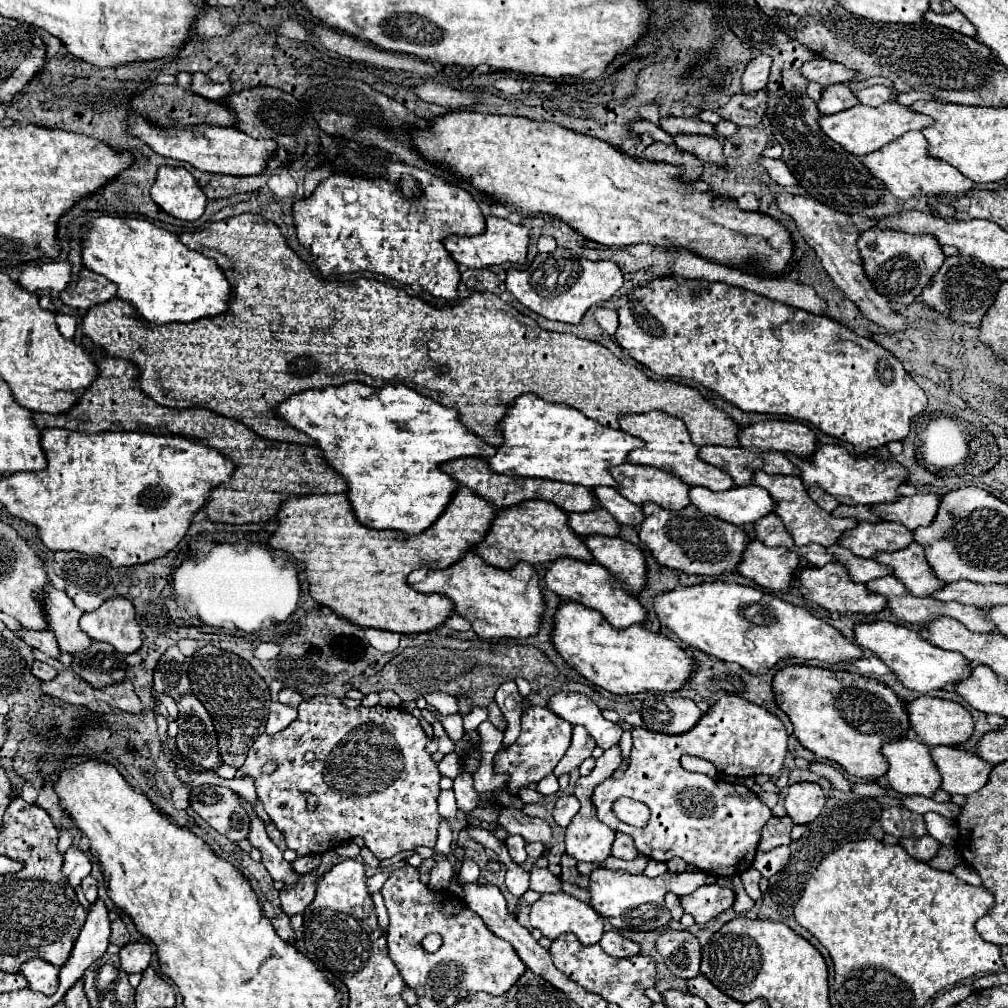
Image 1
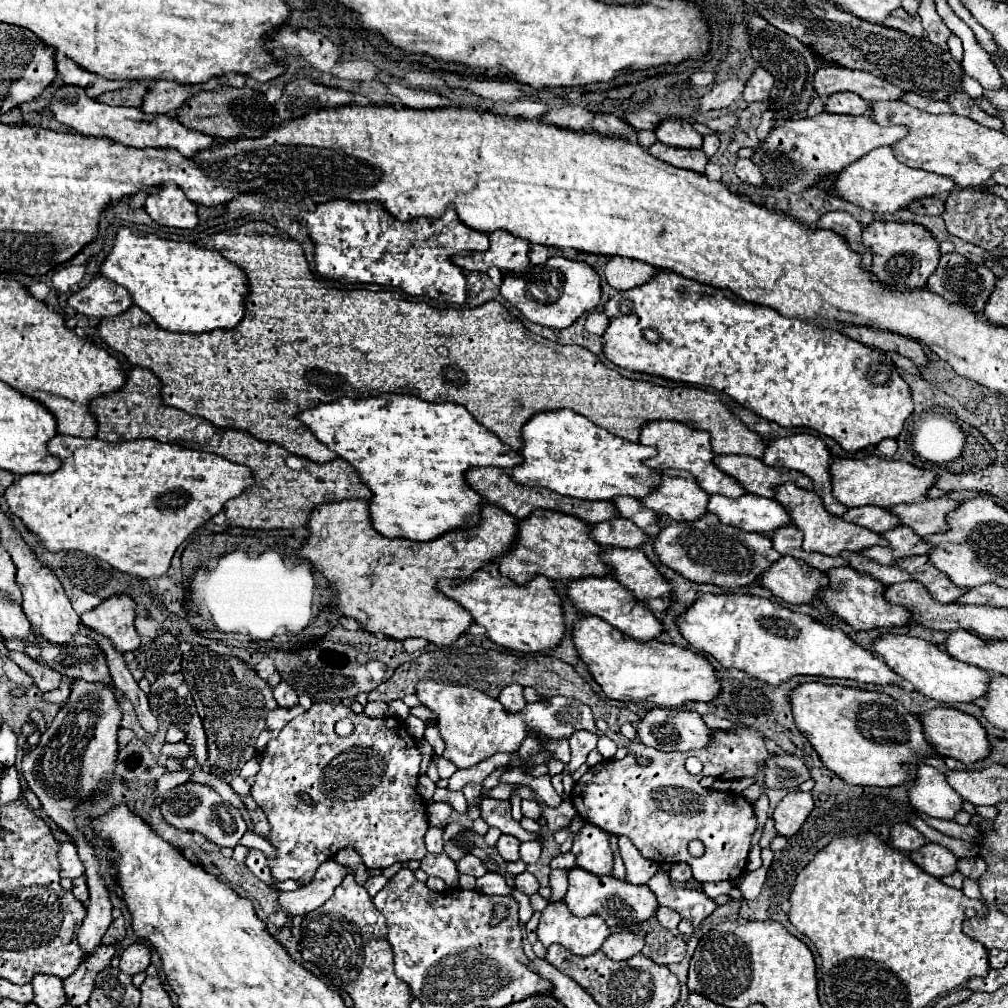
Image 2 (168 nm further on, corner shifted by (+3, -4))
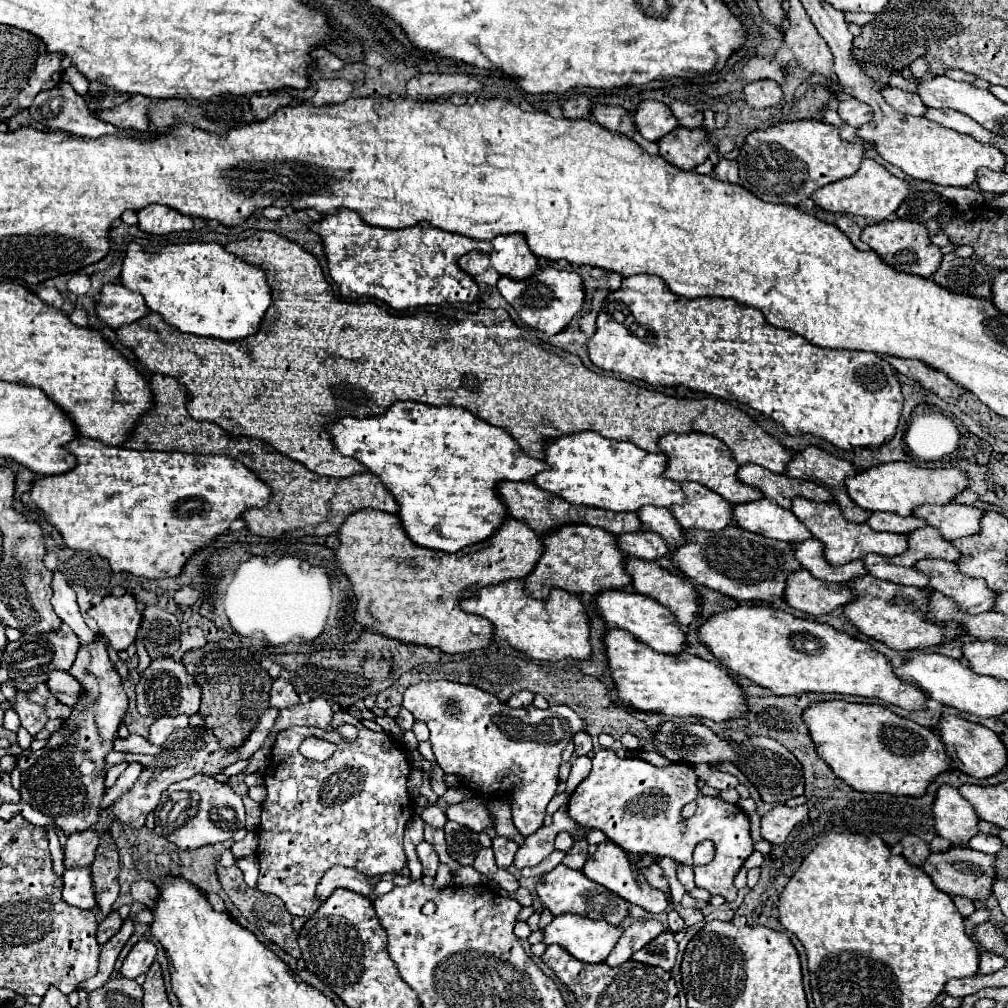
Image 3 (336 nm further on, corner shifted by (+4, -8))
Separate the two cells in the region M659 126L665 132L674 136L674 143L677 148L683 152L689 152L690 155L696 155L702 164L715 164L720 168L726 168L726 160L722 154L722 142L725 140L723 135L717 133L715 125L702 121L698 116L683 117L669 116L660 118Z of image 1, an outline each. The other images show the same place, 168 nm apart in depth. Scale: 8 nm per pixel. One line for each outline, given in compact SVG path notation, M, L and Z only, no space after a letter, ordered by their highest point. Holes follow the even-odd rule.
M669 116L660 118L659 126L670 135L708 135L723 142L725 137L717 133L715 125L702 121L698 116Z
M674 135L674 143L683 152L696 155L702 164L715 164L726 168L722 154L722 142L708 135Z

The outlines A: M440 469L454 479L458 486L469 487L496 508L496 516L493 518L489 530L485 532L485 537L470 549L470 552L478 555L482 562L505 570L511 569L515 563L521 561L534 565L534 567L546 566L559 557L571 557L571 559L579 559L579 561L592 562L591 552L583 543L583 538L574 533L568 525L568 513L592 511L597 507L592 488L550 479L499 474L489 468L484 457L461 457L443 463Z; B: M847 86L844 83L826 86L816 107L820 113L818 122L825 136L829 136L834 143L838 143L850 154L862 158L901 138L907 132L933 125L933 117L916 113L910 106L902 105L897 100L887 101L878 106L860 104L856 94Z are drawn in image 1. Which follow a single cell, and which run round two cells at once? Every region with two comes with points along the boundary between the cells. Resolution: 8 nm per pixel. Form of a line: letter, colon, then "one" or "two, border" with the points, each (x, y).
A: two, border (496, 508), (536, 498), (552, 502), (567, 513)
B: two, border (859, 104), (857, 103), (850, 108), (845, 108), (833, 114), (823, 114), (820, 116)

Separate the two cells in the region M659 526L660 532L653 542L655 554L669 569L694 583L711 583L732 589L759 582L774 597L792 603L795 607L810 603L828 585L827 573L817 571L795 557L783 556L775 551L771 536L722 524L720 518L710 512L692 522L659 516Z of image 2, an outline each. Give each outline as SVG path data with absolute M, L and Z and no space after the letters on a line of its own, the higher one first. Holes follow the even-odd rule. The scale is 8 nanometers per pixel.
M710 512L692 522L659 516L659 526L660 532L653 542L655 554L669 569L694 583L711 583L726 589L752 586L783 557L774 550L771 536L722 524L720 518Z
M783 556L772 564L759 581L774 597L792 603L795 607L817 598L828 582L827 573L817 571L791 556Z

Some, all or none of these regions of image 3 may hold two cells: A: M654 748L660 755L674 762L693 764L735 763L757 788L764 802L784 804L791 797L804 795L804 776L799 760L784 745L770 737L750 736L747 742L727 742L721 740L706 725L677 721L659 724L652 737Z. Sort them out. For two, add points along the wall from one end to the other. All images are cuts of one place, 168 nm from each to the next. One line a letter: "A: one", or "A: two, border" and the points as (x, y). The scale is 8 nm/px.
A: one

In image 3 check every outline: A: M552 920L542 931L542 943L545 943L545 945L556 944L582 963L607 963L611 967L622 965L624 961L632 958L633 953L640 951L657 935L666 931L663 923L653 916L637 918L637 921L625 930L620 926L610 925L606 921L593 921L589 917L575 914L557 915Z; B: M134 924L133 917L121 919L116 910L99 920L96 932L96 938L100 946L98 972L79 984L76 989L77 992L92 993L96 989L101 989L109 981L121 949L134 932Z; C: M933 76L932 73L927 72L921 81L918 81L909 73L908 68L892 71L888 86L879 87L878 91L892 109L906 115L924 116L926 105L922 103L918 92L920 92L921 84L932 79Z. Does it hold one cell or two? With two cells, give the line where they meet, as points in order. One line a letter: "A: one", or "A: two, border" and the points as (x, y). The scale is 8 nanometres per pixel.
A: two, border (624, 930), (612, 946), (604, 962)
B: two, border (124, 920), (116, 933), (100, 946)
C: two, border (888, 86), (897, 86), (905, 91), (917, 94)

